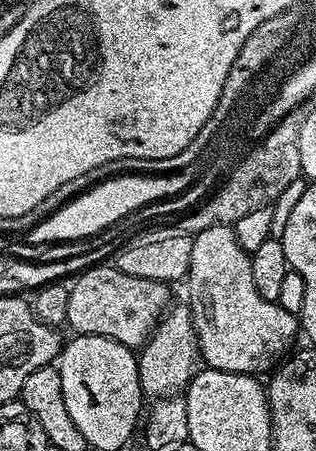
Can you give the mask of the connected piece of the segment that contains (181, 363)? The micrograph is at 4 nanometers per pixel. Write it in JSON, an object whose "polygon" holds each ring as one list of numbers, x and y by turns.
{"polygon":[[172,305,155,323,150,338,138,351,139,379,144,399,158,400,178,395,196,373,199,358,199,341,195,338,195,325,186,305]]}

